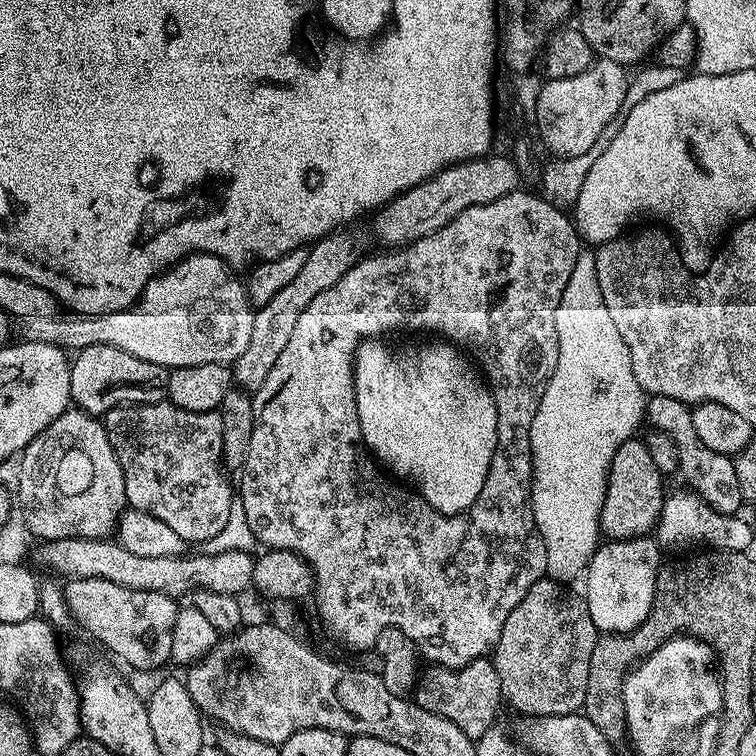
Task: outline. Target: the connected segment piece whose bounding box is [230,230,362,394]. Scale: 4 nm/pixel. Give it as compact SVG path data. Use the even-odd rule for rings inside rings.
M348 230L329 232L308 248L308 257L306 262L302 262L302 270L298 270L298 275L289 284L282 286L282 290L278 290L270 302L255 309L250 344L230 365L235 387L242 388L249 394L255 394L259 390L262 382L266 382L266 374L270 374L274 362L278 362L286 342L290 342L298 314L302 314L302 310L306 310L306 306L310 306L310 302L314 302L322 290L330 290L330 286L334 286L334 282L338 282L346 270L354 267L361 256L360 240L351 236Z

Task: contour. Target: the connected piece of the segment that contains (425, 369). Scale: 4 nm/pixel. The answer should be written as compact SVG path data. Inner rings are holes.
M380 338L362 340L356 348L356 363L352 366L364 447L397 481L415 489L436 512L447 516L465 512L486 482L496 449L498 410L494 406L492 389L463 351L453 350L443 343L391 348L384 342Z

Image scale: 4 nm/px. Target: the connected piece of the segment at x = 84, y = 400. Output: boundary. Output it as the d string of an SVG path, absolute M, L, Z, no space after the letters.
M86 346L75 353L70 364L71 403L79 411L97 418L128 404L156 404L168 395L168 373L169 369L162 365L142 361L114 346Z

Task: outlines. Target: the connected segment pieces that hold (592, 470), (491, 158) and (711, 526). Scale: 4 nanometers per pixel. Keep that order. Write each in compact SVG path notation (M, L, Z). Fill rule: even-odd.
M588 250L581 251L578 262L574 262L574 270L570 270L570 282L566 282L566 290L562 290L562 302L558 302L558 314L556 315L556 325L558 326L558 366L554 366L554 374L550 378L550 382L546 386L546 394L542 394L542 402L538 402L538 414L534 414L534 422L530 426L530 446L532 447L532 509L534 510L534 518L536 519L536 525L540 531L540 537L542 542L546 546L546 554L548 555L548 570L547 575L553 580L558 580L561 582L572 582L572 580L577 576L577 578L583 577L585 575L588 563L591 562L592 556L596 553L598 545L602 540L602 533L600 531L600 511L604 505L604 501L609 499L610 492L608 492L608 480L610 484L610 473L613 471L612 459L616 456L616 451L639 430L640 424L645 423L644 419L644 405L646 403L646 393L642 390L642 386L638 386L638 378L634 378L634 366L630 366L630 350L626 346L626 342L622 342L622 334L618 334L618 326L614 326L614 318L610 315L610 310L606 310L606 302L602 298L602 290L598 286L598 270L596 269L596 258L591 251Z
M496 155L479 156L477 160L452 164L432 179L424 180L413 188L407 188L401 196L389 200L371 217L372 232L376 235L377 242L385 244L383 247L388 250L405 248L418 238L426 238L426 234L434 234L434 230L442 230L442 226L458 218L462 210L494 202L506 194L517 191L519 184L516 183L521 183L522 177L516 164L507 155Z
M691 490L672 492L663 497L660 518L654 529L661 549L692 548L688 550L715 550L717 552L748 552L752 544L752 528L739 515L723 516Z

